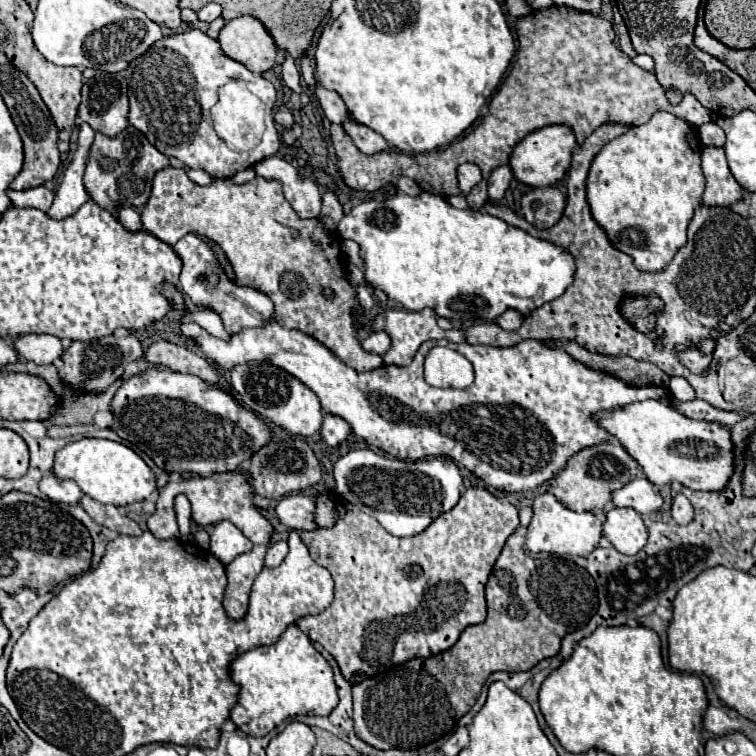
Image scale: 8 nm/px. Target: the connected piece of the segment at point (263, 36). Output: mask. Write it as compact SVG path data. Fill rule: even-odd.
M240 16L224 24L216 40L222 54L244 64L254 74L262 74L274 66L276 44L260 20L252 16Z

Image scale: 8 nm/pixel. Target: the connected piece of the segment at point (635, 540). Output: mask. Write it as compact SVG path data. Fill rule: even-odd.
M612 508L604 522L606 540L622 554L634 556L648 540L648 530L642 516L632 508Z

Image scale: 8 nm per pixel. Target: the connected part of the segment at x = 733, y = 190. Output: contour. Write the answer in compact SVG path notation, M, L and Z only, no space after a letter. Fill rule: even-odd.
M722 148L702 150L702 170L706 176L706 192L702 198L704 206L732 206L742 198L742 188L730 174Z

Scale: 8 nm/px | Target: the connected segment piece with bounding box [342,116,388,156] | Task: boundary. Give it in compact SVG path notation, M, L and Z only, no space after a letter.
M350 116L342 122L342 128L344 132L352 138L352 142L356 144L356 148L364 154L376 154L376 152L382 152L382 150L388 150L388 142L374 130L370 130L368 126L364 124L358 124L354 122Z

